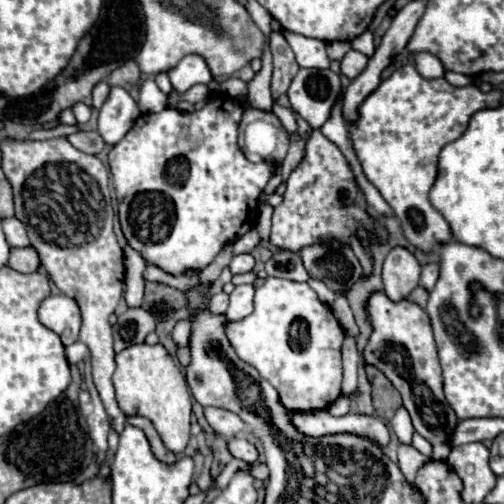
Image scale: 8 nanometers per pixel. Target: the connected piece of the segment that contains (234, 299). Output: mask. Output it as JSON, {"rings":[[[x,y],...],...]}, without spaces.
{"rings":[[[236,285],[230,293],[230,307],[226,311],[228,321],[240,321],[252,313],[252,299],[254,299],[254,285]]]}

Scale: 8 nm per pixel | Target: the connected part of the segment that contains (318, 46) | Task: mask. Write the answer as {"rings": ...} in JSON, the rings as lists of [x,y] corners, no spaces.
{"rings":[[[284,35],[288,45],[292,47],[296,61],[300,67],[314,67],[314,69],[328,69],[330,59],[326,55],[326,45],[320,39],[310,39],[304,35]]]}

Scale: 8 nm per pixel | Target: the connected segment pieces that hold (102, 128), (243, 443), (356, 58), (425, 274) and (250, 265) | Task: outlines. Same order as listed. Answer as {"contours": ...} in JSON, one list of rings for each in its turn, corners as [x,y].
{"contours":[[[[112,87],[110,97],[100,109],[98,133],[106,145],[116,145],[140,117],[140,109],[130,93],[122,87]]],[[[234,437],[228,441],[228,451],[238,457],[238,459],[244,459],[248,463],[256,463],[258,461],[258,449],[254,447],[254,443],[250,443],[248,439],[242,439],[242,437]]],[[[352,49],[342,59],[342,75],[346,75],[348,79],[354,79],[356,75],[360,75],[364,71],[366,63],[368,63],[368,57],[362,55],[360,51]]],[[[430,263],[422,269],[422,275],[420,275],[420,287],[424,287],[426,291],[432,291],[432,287],[436,285],[436,279],[438,279],[438,265],[436,263]]],[[[250,253],[246,255],[236,255],[230,263],[230,271],[236,275],[236,273],[248,273],[254,269],[254,257]]]]}

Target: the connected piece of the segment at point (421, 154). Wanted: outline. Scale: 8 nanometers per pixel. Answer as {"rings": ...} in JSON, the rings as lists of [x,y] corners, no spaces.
{"rings":[[[400,67],[388,77],[362,105],[360,105],[360,121],[350,125],[350,139],[356,149],[356,155],[364,167],[364,175],[370,183],[378,187],[386,203],[392,207],[394,215],[400,221],[404,237],[424,253],[430,253],[438,245],[452,241],[452,231],[448,221],[432,207],[428,199],[428,191],[434,185],[438,173],[438,153],[444,145],[458,139],[466,127],[470,117],[480,109],[500,107],[502,93],[492,89],[490,93],[480,91],[476,85],[454,87],[444,77],[440,79],[424,79],[416,67]]]}

